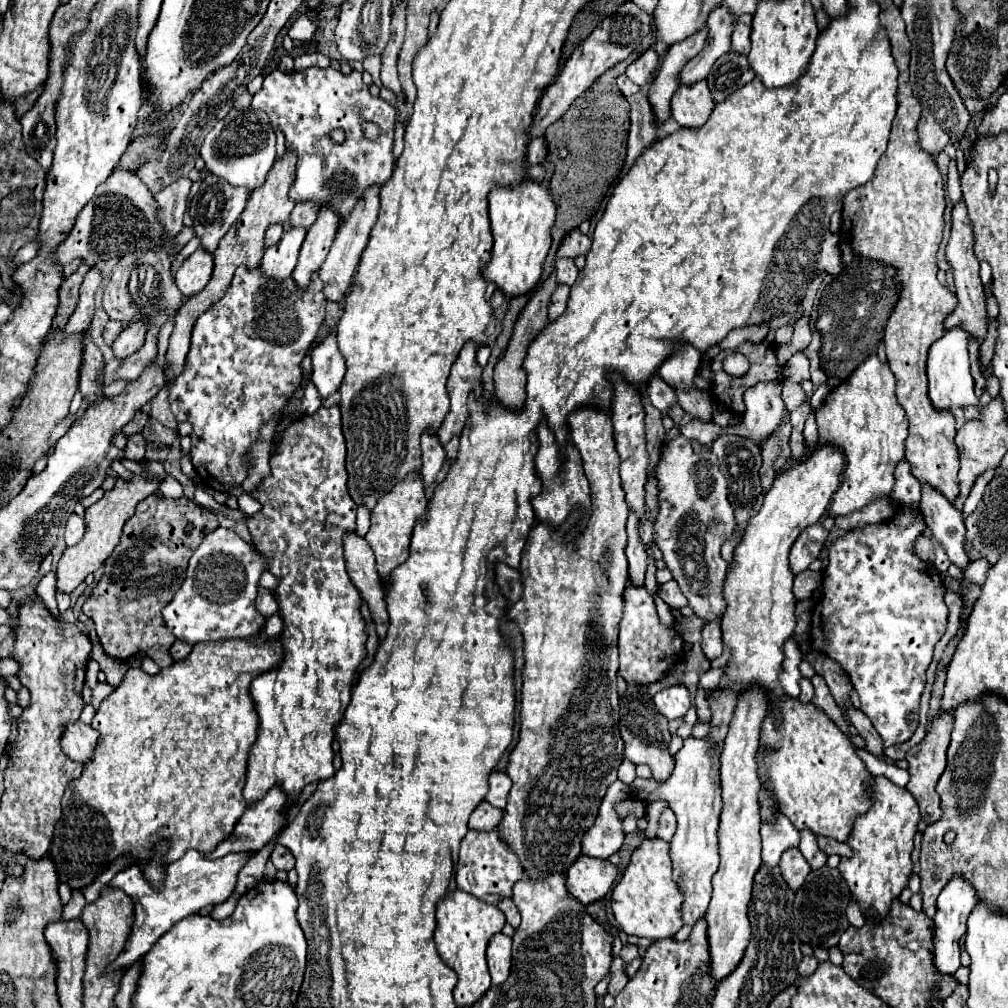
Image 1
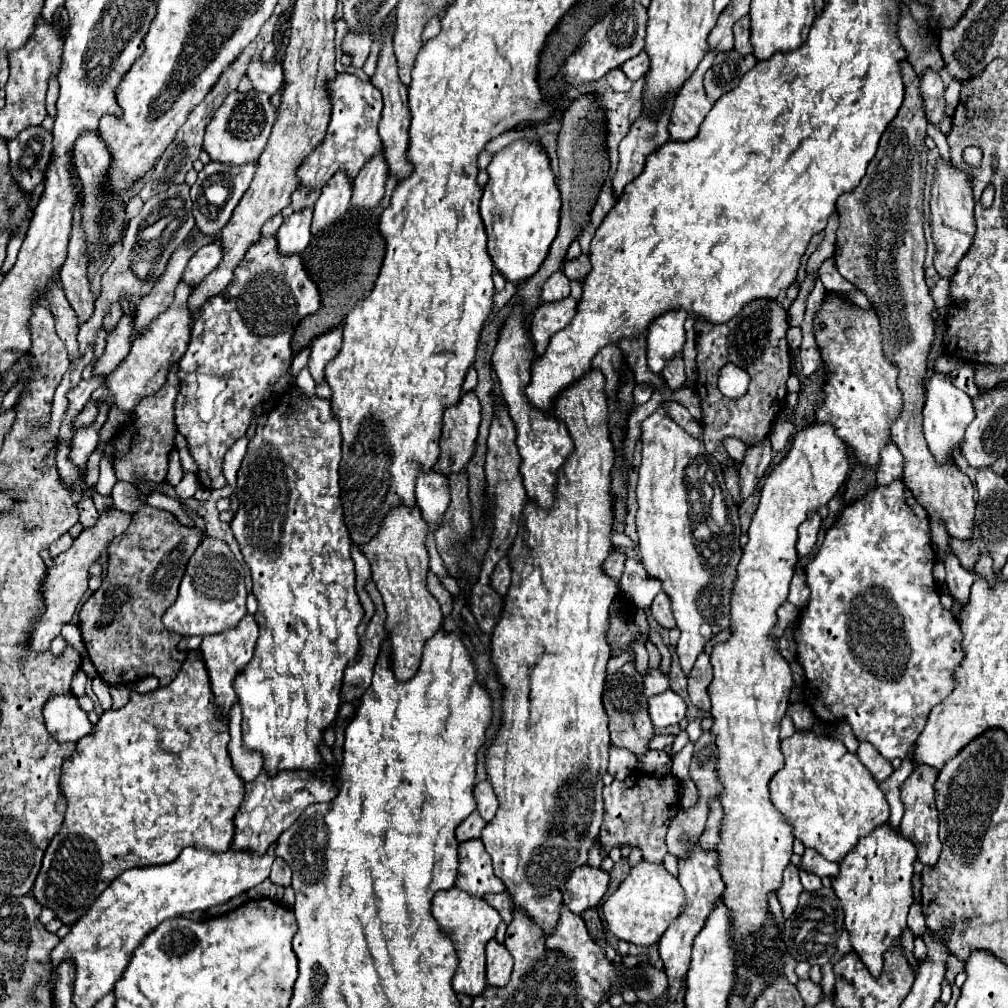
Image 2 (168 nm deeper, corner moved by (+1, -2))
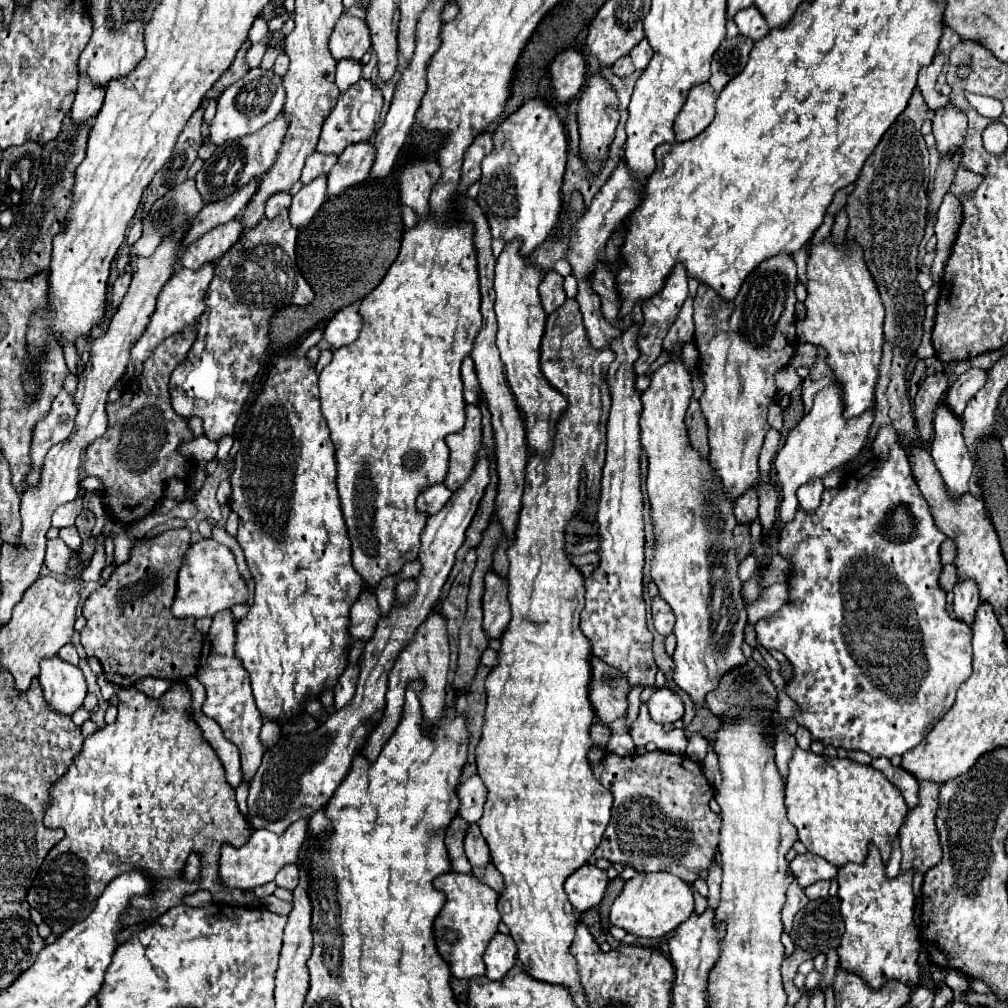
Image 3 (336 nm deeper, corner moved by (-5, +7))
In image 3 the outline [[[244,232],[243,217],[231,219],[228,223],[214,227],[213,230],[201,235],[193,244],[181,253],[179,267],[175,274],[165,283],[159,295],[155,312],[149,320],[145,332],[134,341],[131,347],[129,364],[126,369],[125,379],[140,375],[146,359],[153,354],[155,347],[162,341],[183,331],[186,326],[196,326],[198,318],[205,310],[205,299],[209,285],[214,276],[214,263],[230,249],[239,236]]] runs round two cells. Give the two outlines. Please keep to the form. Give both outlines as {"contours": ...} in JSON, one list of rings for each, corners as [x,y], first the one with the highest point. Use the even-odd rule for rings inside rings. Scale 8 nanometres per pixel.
{"contours":[[[[243,217],[231,219],[228,223],[214,227],[201,235],[181,253],[179,266],[197,270],[205,263],[215,263],[230,249],[244,232]]],[[[205,263],[204,267],[197,270],[186,269],[179,266],[175,274],[165,283],[159,295],[155,312],[149,320],[145,332],[134,341],[131,347],[129,364],[126,369],[125,379],[140,375],[146,359],[153,354],[155,347],[162,341],[183,331],[186,326],[196,326],[198,318],[205,310],[205,299],[209,285],[214,276],[214,263]]]]}

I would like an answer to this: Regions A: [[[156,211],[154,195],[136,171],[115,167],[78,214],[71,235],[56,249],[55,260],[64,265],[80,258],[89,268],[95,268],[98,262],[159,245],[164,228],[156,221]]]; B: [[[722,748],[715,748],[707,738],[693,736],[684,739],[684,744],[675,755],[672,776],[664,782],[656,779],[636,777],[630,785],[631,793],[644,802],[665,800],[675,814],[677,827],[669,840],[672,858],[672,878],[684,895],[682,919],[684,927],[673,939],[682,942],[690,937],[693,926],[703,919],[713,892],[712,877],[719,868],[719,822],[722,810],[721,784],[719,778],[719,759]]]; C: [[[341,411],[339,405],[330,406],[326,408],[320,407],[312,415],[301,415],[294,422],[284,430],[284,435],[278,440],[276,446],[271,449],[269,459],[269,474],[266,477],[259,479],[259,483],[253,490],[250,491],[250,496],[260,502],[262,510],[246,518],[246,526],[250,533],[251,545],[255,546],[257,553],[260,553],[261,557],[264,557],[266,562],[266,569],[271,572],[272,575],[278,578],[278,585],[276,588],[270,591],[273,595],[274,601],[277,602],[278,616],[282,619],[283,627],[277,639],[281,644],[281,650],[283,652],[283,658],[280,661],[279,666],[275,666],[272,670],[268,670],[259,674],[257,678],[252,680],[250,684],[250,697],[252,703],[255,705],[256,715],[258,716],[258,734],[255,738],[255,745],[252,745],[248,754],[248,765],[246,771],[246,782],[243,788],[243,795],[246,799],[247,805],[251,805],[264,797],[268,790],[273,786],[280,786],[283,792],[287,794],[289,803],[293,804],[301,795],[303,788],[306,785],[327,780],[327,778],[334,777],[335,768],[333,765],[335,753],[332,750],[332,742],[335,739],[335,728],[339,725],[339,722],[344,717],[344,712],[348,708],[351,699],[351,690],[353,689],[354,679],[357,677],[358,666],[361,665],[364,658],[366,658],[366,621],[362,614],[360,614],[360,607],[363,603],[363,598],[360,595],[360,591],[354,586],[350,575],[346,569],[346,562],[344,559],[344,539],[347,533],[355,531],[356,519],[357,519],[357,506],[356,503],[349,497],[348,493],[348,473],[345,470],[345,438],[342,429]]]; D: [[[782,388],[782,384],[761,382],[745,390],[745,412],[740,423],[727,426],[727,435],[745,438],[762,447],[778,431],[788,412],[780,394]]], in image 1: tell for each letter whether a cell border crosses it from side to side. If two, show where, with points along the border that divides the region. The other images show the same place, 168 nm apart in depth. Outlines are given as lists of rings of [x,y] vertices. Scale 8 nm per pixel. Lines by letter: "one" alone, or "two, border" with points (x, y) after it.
A: one
B: one
C: one
D: one

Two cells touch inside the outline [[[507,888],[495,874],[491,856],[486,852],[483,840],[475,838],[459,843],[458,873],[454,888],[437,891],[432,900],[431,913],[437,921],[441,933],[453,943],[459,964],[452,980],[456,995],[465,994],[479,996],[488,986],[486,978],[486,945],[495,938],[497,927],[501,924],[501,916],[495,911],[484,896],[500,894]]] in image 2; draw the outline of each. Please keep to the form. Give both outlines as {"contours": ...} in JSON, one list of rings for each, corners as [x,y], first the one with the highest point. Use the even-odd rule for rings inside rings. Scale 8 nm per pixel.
{"contours":[[[[475,838],[459,843],[458,873],[454,887],[477,898],[507,892],[504,882],[494,872],[491,856],[486,852],[483,840]]],[[[454,887],[449,890],[437,891],[432,900],[431,913],[437,921],[441,933],[453,943],[459,964],[452,980],[456,995],[465,994],[479,996],[488,986],[486,978],[486,945],[495,938],[497,927],[501,924],[501,916],[484,898],[471,896]]]]}

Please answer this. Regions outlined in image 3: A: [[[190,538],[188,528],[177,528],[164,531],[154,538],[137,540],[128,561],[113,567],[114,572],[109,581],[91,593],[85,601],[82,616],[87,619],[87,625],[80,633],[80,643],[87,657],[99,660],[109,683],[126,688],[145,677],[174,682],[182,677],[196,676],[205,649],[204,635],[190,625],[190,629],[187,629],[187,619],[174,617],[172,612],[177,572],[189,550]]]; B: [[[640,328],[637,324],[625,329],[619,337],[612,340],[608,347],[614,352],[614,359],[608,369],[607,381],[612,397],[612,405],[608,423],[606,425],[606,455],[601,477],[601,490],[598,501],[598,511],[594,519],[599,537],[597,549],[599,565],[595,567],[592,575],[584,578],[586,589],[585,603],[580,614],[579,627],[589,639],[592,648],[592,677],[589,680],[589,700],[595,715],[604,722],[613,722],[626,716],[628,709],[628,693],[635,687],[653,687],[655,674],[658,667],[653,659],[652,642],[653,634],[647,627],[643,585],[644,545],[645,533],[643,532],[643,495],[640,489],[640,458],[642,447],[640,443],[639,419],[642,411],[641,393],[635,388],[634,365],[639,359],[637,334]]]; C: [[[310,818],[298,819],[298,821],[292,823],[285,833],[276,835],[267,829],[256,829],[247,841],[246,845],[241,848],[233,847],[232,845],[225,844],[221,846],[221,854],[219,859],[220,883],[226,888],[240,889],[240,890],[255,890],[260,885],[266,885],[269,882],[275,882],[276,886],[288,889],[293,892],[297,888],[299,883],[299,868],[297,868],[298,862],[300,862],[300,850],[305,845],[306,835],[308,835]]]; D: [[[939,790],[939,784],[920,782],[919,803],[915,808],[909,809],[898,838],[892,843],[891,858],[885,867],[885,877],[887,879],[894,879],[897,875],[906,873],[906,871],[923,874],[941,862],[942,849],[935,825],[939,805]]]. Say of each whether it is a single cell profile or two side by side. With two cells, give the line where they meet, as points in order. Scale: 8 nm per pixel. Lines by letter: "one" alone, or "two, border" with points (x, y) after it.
A: one
B: two, border (592, 656), (598, 656), (611, 667), (614, 667), (624, 677), (630, 688)
C: two, border (296, 864), (286, 864), (277, 873), (273, 879), (274, 881)
D: two, border (896, 839), (899, 841), (901, 853), (899, 861), (900, 872)

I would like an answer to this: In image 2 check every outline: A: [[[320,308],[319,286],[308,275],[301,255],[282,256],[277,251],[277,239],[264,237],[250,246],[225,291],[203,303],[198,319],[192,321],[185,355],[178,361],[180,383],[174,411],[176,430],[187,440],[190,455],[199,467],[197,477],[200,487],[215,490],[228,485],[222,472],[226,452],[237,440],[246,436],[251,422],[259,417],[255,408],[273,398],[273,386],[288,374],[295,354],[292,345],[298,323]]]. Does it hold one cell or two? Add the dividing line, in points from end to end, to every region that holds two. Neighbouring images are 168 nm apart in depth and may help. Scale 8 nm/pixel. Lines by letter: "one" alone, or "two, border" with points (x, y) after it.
A: one

